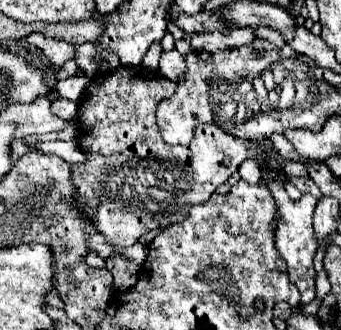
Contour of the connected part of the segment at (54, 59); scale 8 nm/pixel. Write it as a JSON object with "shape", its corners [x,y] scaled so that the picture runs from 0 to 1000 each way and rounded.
{"shape":[[[88,100],[70,112],[70,130],[106,142],[158,203],[182,203],[188,185],[217,179],[217,136],[188,124],[135,118],[123,100]]]}

